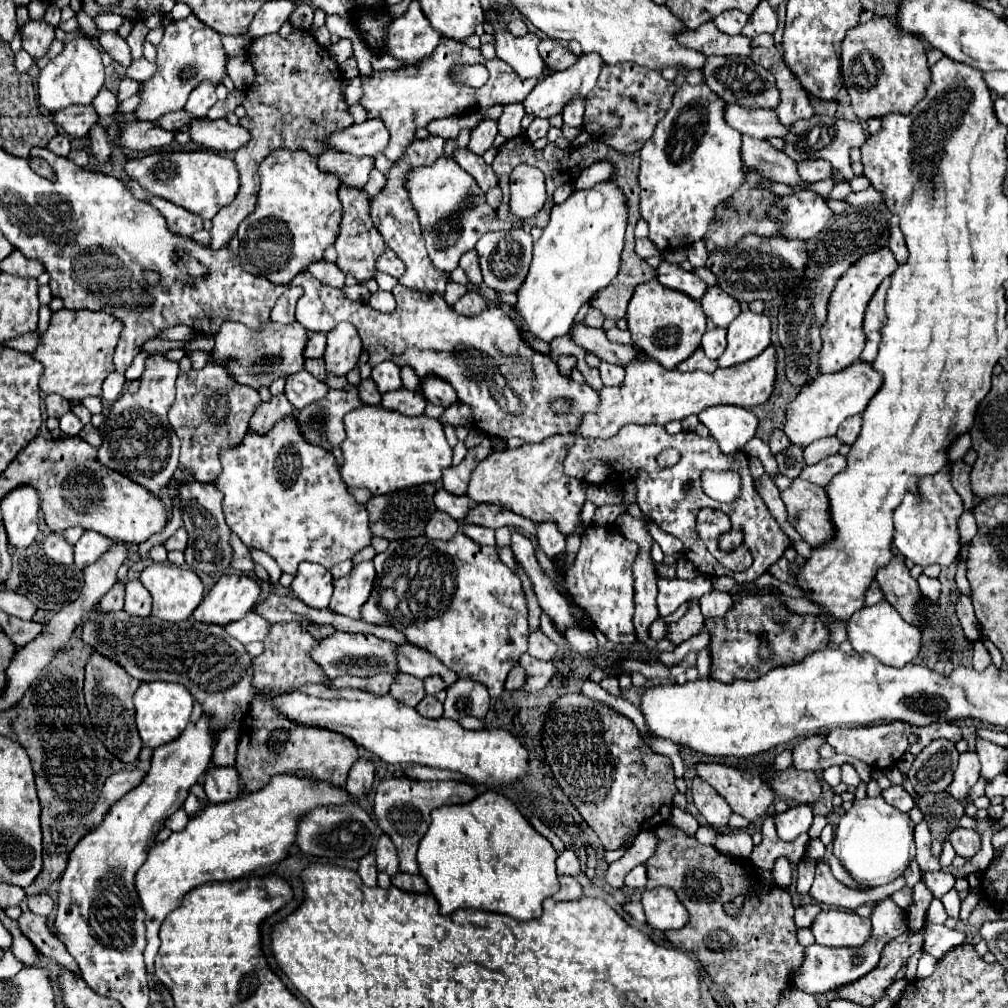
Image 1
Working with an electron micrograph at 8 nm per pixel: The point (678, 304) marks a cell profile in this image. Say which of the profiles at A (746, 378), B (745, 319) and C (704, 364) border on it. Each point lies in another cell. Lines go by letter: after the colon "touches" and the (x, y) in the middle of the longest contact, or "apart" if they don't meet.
A: touches (660, 364)
B: apart
C: touches (687, 357)

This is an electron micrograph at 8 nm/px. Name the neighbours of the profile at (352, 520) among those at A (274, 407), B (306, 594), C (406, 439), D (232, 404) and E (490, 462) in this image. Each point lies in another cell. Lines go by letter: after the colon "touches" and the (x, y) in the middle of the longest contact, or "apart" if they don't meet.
A: touches (271, 429)
B: touches (313, 562)
C: touches (341, 479)
D: touches (226, 450)
E: apart

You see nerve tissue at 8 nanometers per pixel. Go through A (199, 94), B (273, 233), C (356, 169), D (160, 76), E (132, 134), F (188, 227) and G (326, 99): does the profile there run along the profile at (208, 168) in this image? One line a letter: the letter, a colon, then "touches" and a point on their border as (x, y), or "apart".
A: apart
B: apart
C: apart
D: apart
E: touches (156, 150)
F: touches (173, 203)
G: touches (237, 191)

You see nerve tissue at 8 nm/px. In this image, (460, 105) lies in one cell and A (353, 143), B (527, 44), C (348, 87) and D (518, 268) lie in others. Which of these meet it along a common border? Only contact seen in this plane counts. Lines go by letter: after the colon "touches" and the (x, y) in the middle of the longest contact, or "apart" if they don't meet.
A: touches (386, 129)
B: touches (513, 70)
C: touches (362, 89)
D: apart

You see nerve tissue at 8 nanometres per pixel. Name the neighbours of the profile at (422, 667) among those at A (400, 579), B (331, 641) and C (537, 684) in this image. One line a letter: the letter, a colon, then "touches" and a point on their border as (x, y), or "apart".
A: touches (435, 656)
B: touches (396, 658)
C: apart

